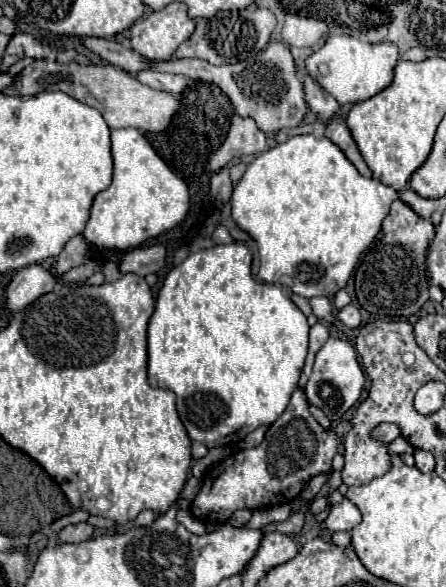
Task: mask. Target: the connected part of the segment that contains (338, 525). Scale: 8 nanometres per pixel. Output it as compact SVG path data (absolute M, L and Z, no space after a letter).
M344 499L342 503L338 503L330 509L324 523L330 533L336 533L336 531L352 531L360 521L362 521L362 515L360 515L358 507L352 501Z

